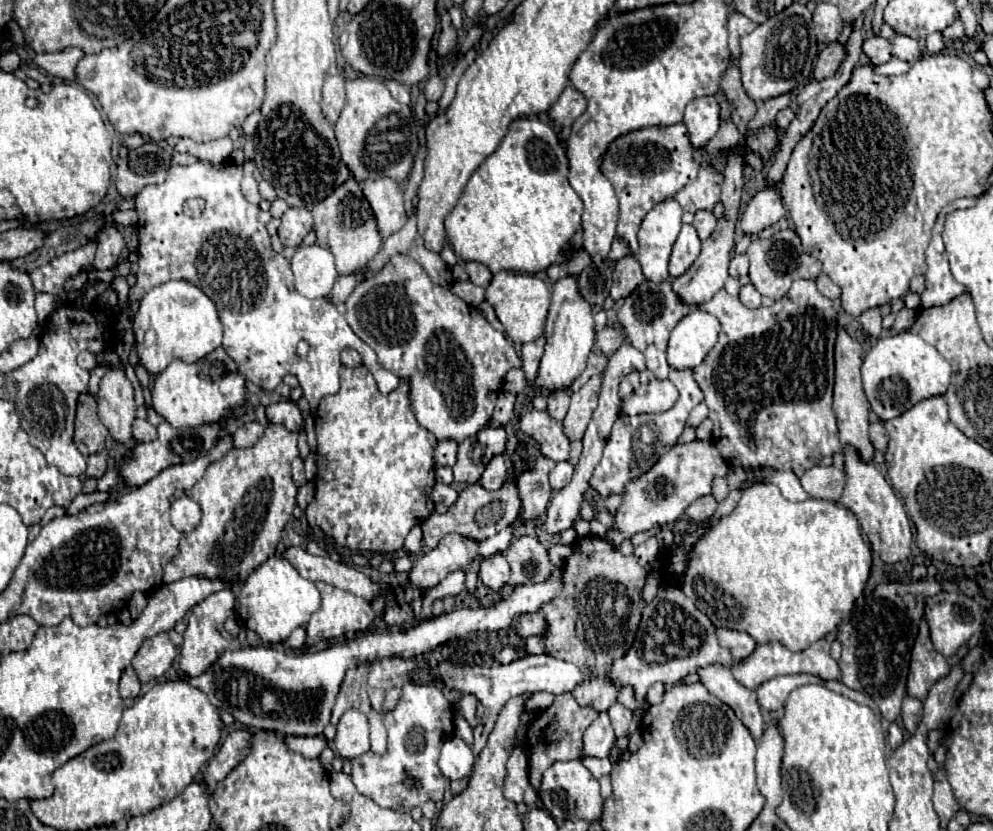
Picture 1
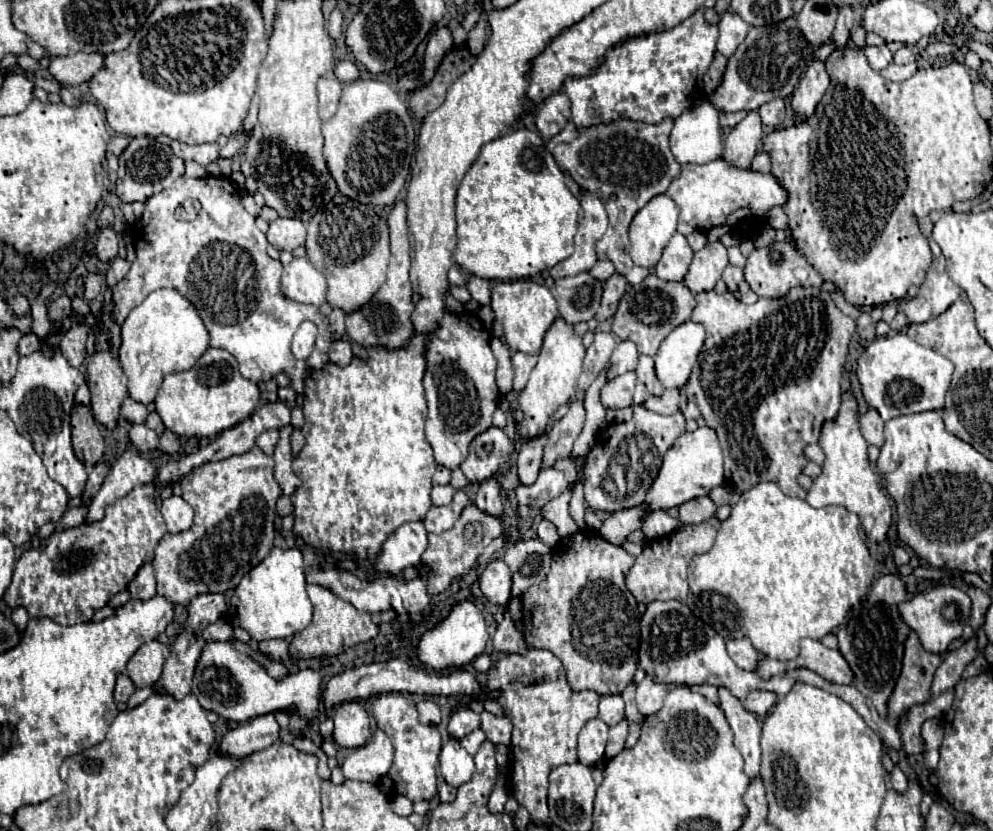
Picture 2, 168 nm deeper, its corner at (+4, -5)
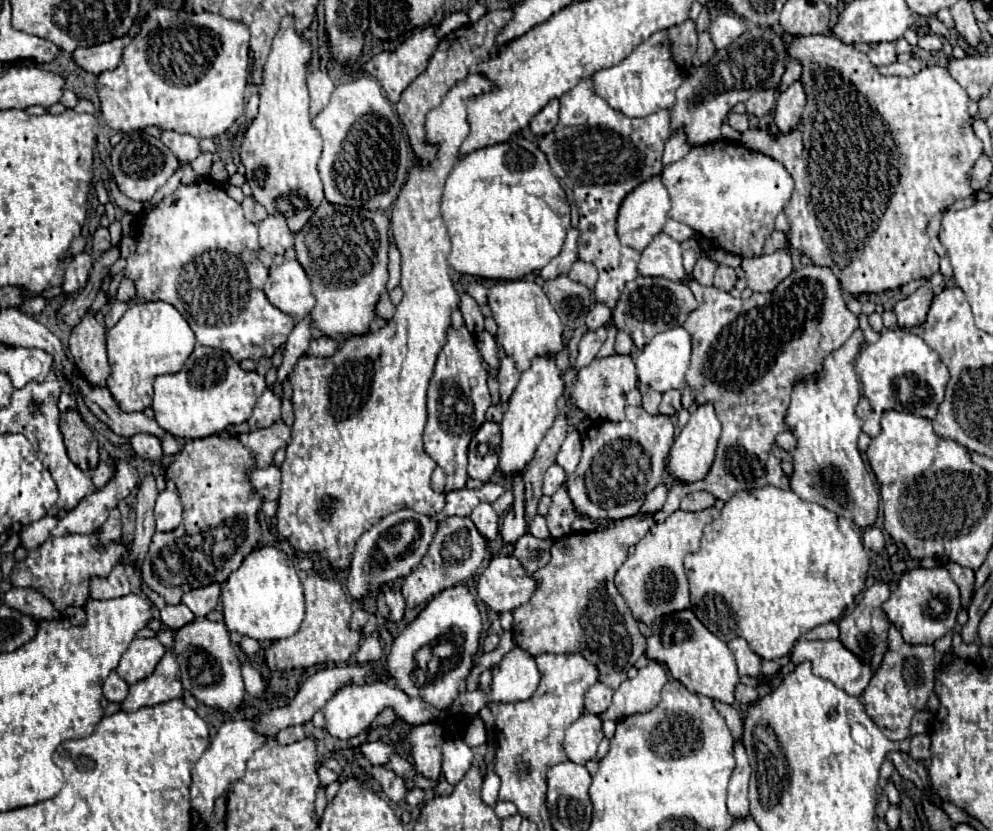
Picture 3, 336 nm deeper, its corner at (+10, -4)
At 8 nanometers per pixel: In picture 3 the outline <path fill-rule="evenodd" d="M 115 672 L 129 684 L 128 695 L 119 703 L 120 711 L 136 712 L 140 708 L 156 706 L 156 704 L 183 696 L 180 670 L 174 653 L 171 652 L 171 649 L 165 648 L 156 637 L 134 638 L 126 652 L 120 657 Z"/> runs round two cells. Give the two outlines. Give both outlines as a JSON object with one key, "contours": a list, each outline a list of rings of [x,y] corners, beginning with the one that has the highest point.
{"contours":[[[[156,637],[134,638],[120,657],[115,672],[129,685],[137,684],[139,680],[148,678],[154,672],[165,652],[167,648]]],[[[167,649],[148,678],[129,685],[128,695],[119,703],[120,711],[136,712],[146,706],[156,706],[182,697],[183,687],[179,673],[174,653]]]]}

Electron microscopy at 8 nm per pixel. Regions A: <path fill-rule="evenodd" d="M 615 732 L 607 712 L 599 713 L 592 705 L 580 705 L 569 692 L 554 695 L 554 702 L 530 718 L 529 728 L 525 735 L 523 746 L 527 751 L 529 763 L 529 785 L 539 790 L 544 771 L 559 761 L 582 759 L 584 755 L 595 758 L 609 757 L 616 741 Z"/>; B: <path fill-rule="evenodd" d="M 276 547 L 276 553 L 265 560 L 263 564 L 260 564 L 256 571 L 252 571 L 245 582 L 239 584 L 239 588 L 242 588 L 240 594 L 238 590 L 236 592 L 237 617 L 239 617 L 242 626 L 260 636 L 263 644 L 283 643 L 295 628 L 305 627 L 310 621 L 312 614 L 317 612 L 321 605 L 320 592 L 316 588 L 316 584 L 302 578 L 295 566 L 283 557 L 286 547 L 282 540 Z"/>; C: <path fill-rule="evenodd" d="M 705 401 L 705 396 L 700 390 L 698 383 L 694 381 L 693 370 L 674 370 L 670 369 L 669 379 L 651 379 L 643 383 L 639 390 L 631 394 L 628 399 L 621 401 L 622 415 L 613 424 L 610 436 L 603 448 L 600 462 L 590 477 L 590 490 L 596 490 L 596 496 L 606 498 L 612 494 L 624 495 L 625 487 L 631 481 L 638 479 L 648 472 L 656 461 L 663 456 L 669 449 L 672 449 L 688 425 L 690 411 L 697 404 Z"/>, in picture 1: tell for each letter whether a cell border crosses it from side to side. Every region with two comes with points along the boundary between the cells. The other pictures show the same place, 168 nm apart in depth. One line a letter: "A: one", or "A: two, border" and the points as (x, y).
A: two, border (599, 713), (583, 732), (582, 746), (585, 754)
B: one
C: two, border (669, 378), (678, 393), (677, 400), (671, 407), (659, 412), (622, 414)

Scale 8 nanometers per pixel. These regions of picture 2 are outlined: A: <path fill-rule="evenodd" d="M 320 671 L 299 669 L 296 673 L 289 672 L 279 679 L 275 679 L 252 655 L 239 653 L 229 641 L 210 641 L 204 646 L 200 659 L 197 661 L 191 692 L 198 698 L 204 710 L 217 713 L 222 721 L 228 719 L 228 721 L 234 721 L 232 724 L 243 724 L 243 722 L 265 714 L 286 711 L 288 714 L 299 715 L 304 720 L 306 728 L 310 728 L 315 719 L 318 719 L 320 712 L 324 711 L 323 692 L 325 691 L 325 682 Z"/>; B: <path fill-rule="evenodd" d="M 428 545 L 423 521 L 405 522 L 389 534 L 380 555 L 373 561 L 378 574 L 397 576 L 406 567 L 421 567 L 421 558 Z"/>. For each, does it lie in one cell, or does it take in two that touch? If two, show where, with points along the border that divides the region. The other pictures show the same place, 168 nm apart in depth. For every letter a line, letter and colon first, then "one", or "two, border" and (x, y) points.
A: one
B: one

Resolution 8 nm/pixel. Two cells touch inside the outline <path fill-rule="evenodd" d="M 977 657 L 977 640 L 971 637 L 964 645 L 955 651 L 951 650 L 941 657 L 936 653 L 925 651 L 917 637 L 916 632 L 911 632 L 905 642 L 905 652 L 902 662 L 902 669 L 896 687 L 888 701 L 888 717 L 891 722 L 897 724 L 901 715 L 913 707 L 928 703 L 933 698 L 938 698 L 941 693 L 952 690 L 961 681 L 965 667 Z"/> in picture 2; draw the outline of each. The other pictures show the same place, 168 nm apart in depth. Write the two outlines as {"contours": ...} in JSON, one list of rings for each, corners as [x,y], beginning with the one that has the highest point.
{"contours":[[[[916,632],[909,634],[900,677],[888,701],[891,722],[897,724],[901,715],[913,705],[931,701],[931,683],[942,662],[941,655],[924,650]]],[[[971,637],[964,645],[955,651],[951,650],[942,657],[942,664],[935,671],[931,683],[931,698],[938,698],[941,693],[952,690],[961,681],[965,667],[977,657],[977,640]]]]}

